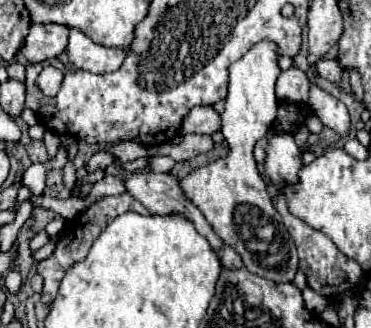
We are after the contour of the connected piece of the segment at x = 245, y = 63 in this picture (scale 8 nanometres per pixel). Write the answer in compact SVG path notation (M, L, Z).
M262 40L228 68L228 94L224 100L226 108L220 114L220 132L228 140L230 152L226 158L196 168L186 178L180 178L180 188L184 196L204 214L222 242L238 250L244 266L252 274L264 276L272 282L292 282L298 270L296 246L282 226L282 218L266 192L266 184L262 182L252 156L254 144L266 136L268 126L278 114L278 98L274 92L276 78L282 72L278 58L278 44Z

